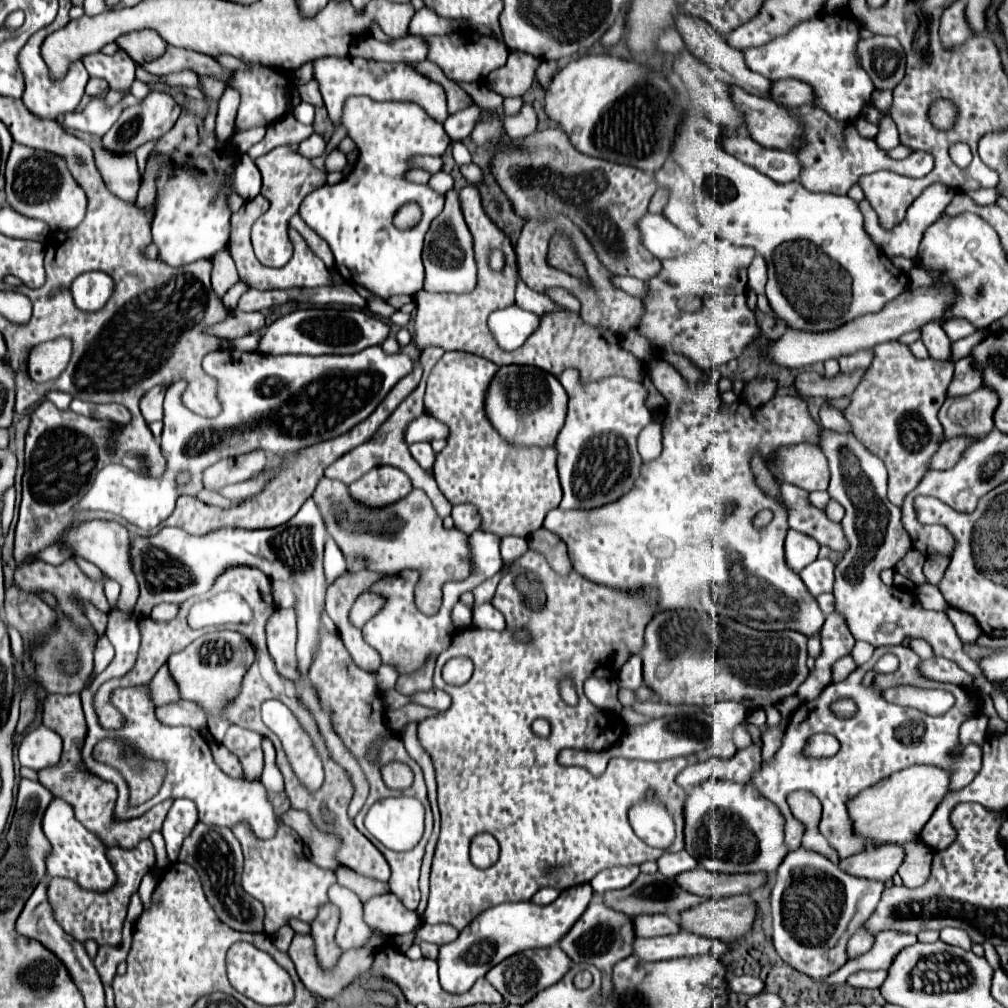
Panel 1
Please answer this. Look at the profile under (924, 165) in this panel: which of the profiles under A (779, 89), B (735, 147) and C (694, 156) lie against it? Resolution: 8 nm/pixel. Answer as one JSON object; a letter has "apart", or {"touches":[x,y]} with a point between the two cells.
{"A":{"touches":[802,106]},"B":{"touches":[801,164]},"C":{"touches":[819,191]}}

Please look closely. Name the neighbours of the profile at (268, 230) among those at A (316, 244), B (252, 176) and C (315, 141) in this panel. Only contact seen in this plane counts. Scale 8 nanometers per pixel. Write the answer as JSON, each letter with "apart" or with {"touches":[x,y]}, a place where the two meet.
{"A":{"touches":[291,217]},"B":{"touches":[260,175]},"C":{"touches":[303,156]}}

